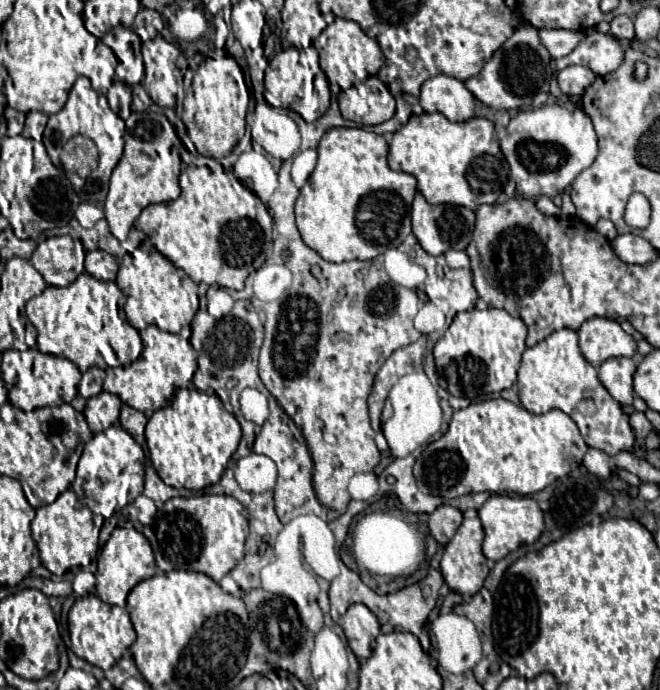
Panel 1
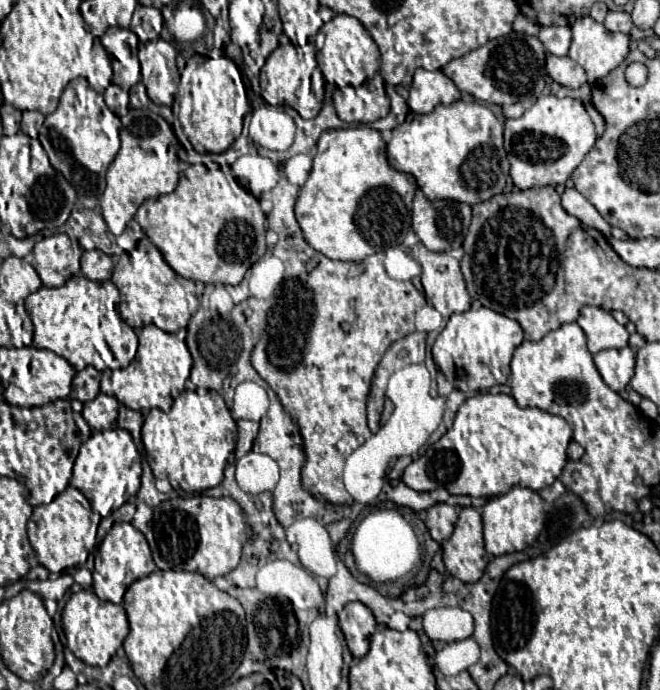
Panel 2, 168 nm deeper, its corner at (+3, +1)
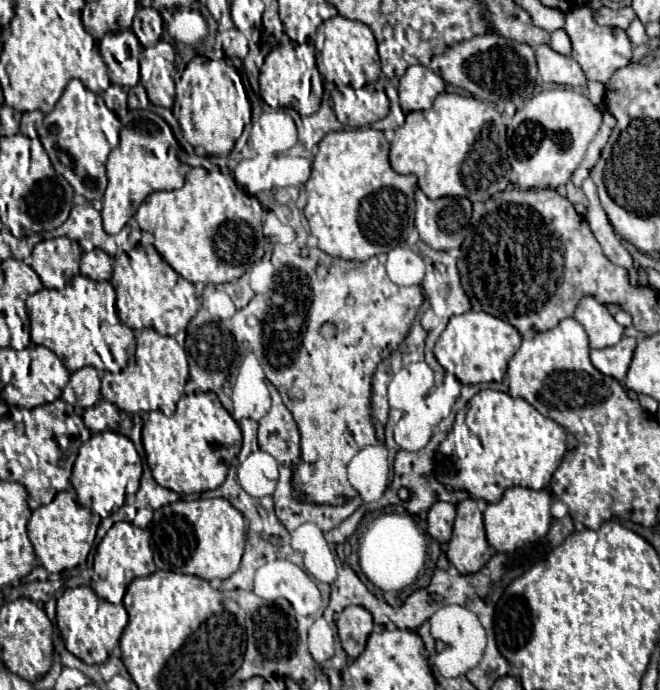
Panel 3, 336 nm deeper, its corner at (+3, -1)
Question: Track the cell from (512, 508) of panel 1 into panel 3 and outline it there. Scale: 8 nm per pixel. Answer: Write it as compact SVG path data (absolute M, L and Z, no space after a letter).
M509 487L503 493L503 497L497 503L489 503L485 513L483 513L487 541L499 553L515 551L523 545L539 541L541 537L547 535L551 519L553 517L551 517L551 495L549 495L549 491L547 489L533 491L533 489L525 489L525 487Z

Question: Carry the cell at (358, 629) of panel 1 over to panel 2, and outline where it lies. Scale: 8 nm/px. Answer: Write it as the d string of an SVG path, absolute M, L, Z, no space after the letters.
M347 603L339 613L339 627L351 655L361 659L369 651L369 639L377 629L373 613L363 603Z

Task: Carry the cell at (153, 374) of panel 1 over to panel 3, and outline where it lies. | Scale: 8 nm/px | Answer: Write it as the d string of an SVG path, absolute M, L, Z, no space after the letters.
M141 329L135 333L135 338L135 354L129 358L126 368L117 375L103 373L101 396L127 413L159 409L165 415L171 415L179 397L183 395L183 385L189 377L187 353L173 337L159 335L155 329Z

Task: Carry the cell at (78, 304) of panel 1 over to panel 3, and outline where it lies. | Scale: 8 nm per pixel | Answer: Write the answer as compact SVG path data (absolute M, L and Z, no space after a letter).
M75 275L63 291L41 289L26 299L31 341L51 349L71 373L85 365L119 373L133 355L136 341L134 332L120 321L115 302L115 289L109 281L97 282L83 275Z

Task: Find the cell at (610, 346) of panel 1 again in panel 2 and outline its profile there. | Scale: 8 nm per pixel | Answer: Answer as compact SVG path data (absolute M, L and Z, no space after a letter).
M585 305L577 317L581 329L587 335L587 347L591 353L603 349L623 349L627 345L629 333L623 325L619 325L613 315L601 307Z

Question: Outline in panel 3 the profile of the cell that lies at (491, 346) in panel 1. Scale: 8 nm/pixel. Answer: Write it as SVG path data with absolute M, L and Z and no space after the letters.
M463 313L449 319L447 329L435 343L435 357L447 373L453 373L463 385L477 385L497 381L501 383L507 375L507 363L521 345L519 331L503 319L489 313Z

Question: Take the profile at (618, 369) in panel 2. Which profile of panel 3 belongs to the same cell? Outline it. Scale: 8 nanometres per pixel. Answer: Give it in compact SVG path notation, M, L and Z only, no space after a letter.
M623 337L617 345L607 349L595 349L591 351L591 363L603 373L617 381L623 381L627 375L627 369L631 365L635 351L635 339Z

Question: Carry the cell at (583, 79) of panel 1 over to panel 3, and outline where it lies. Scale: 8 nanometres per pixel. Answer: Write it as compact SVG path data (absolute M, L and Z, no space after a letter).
M549 45L537 47L535 55L537 55L539 75L541 75L543 81L569 85L573 89L579 89L579 87L587 85L587 77L573 57L559 55Z

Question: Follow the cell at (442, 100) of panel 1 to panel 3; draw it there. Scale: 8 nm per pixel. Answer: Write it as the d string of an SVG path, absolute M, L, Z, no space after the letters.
M413 65L399 81L399 101L405 113L433 107L437 95L445 91L445 81L423 65Z

